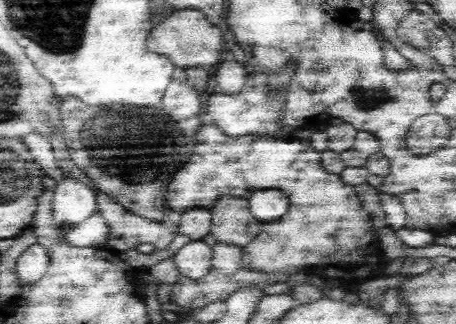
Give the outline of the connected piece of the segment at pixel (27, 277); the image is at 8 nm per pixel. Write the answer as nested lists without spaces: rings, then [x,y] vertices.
[[[32,244],[30,248],[26,248],[16,262],[16,278],[20,282],[20,288],[26,290],[36,286],[48,274],[50,264],[52,254],[44,246]]]

